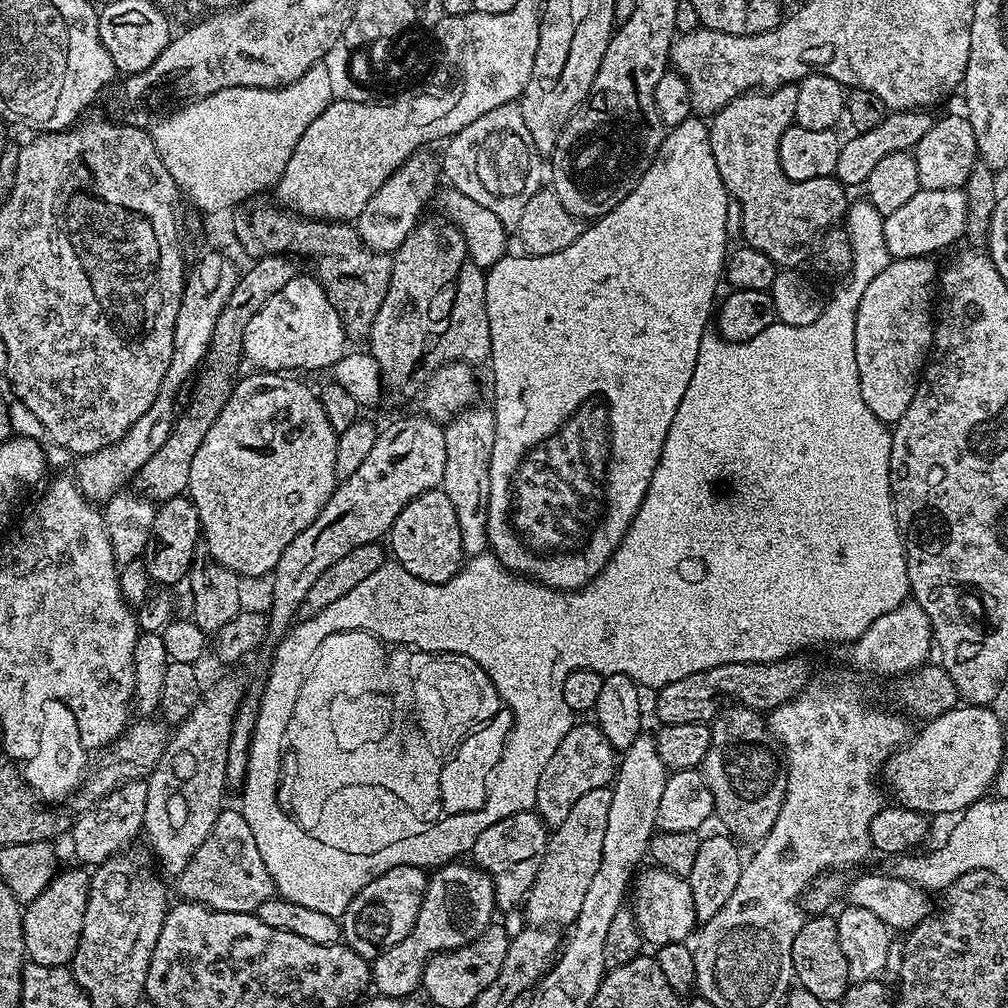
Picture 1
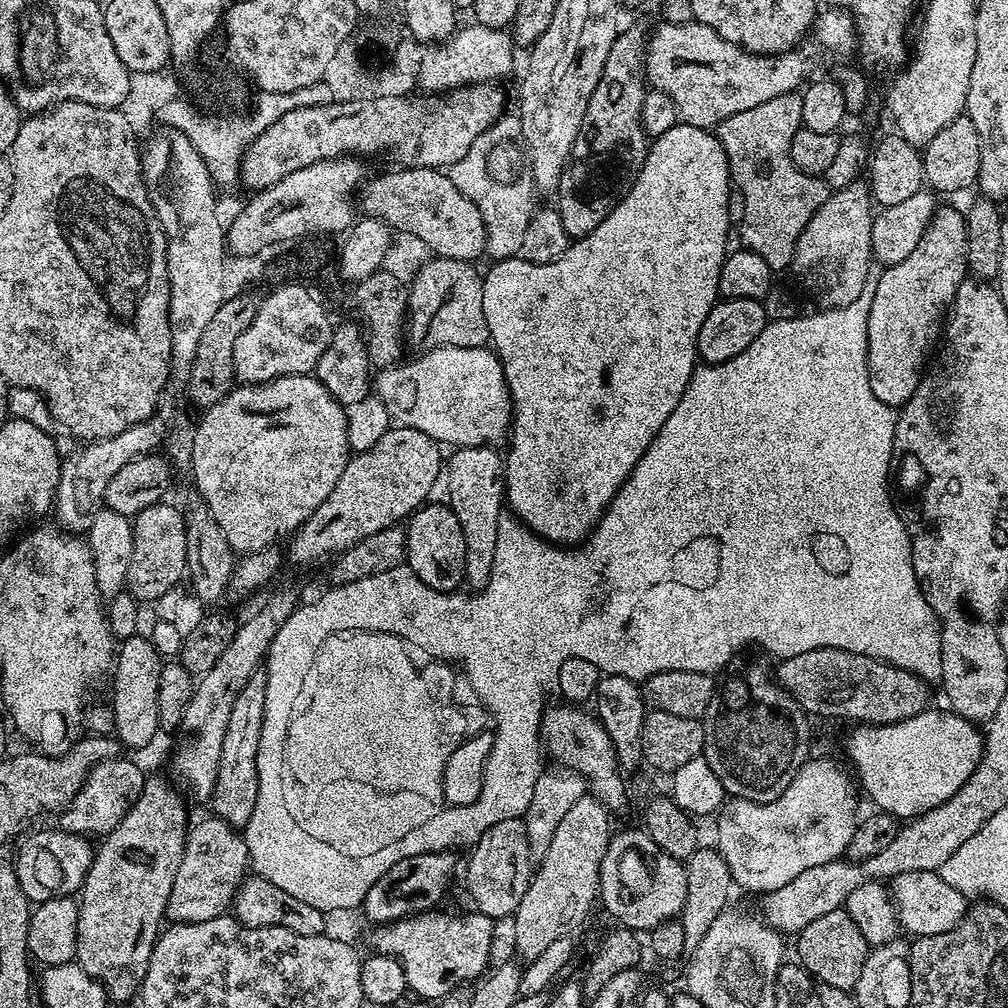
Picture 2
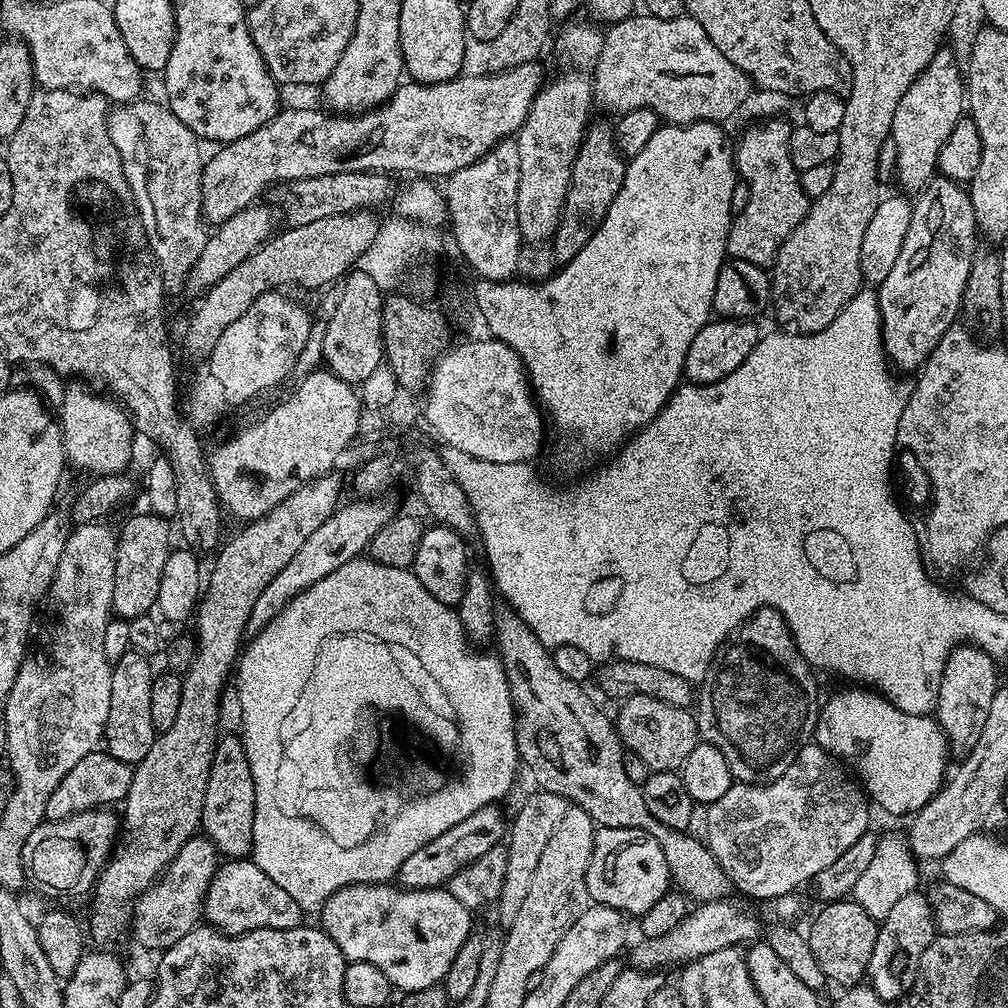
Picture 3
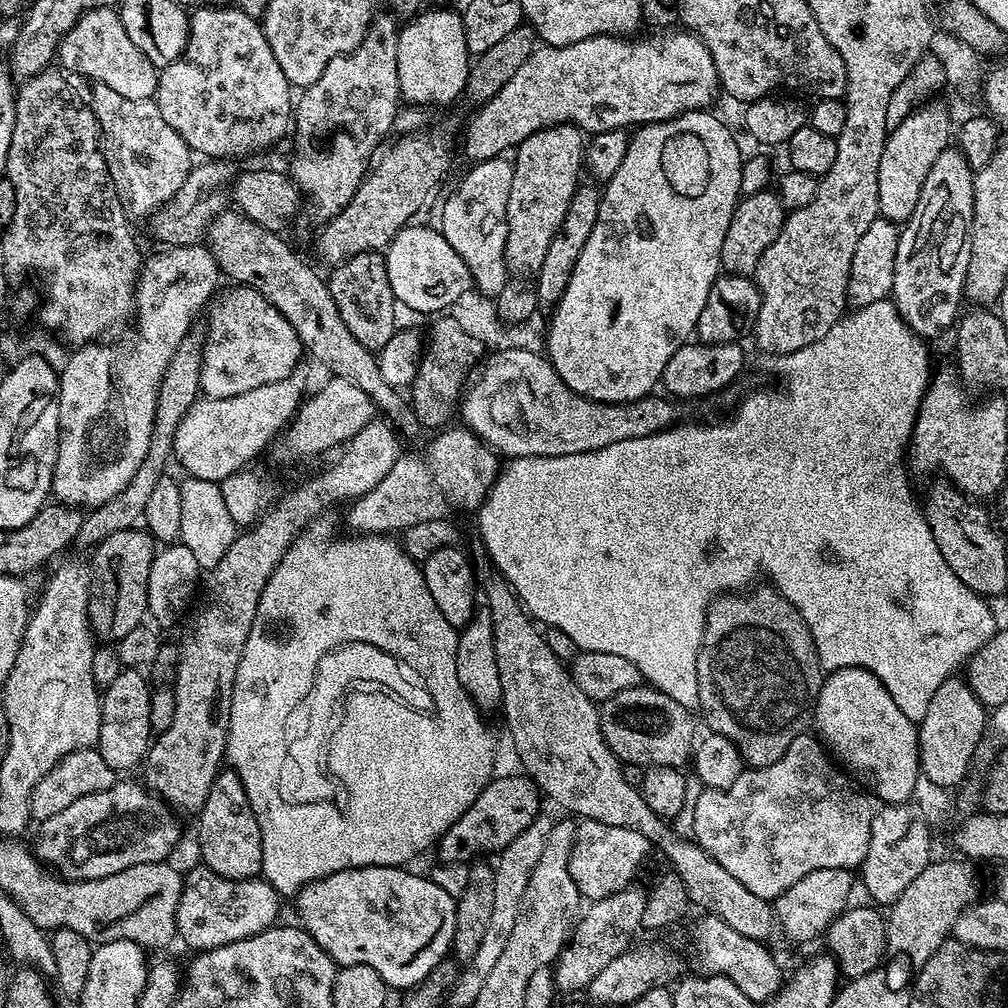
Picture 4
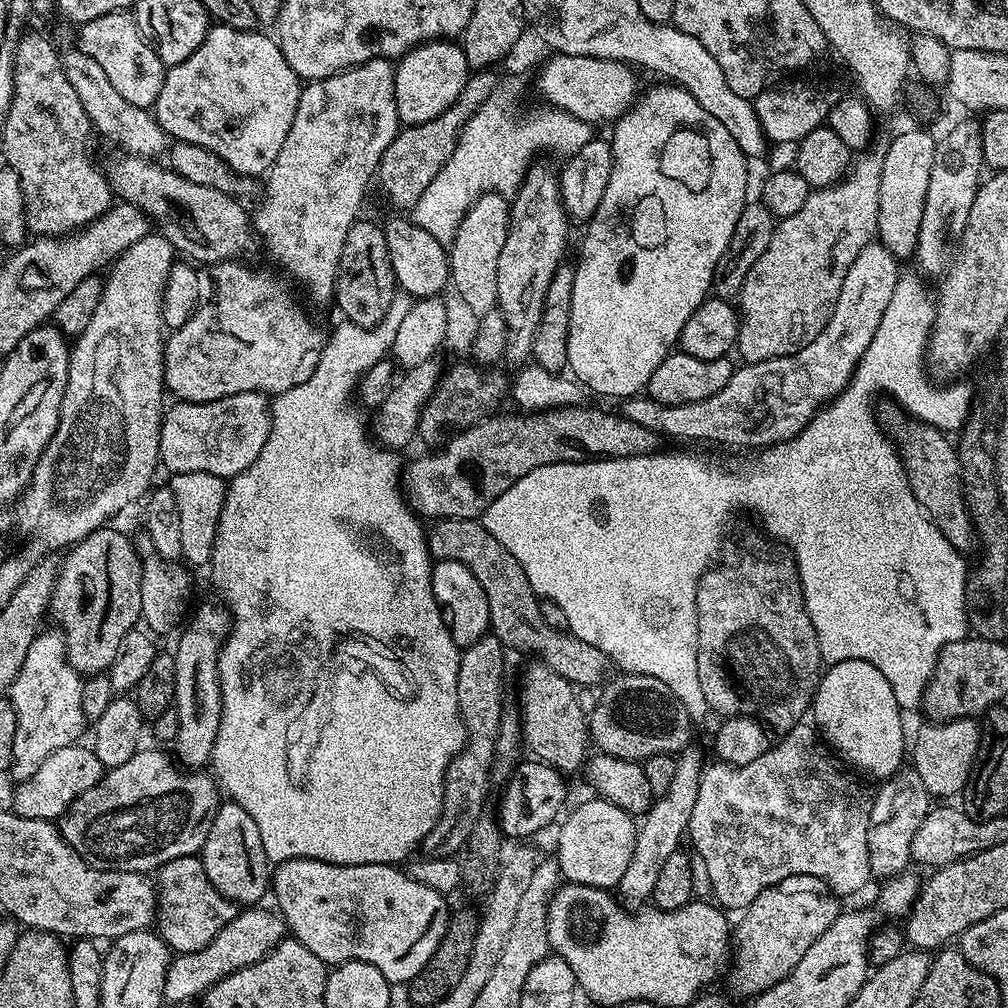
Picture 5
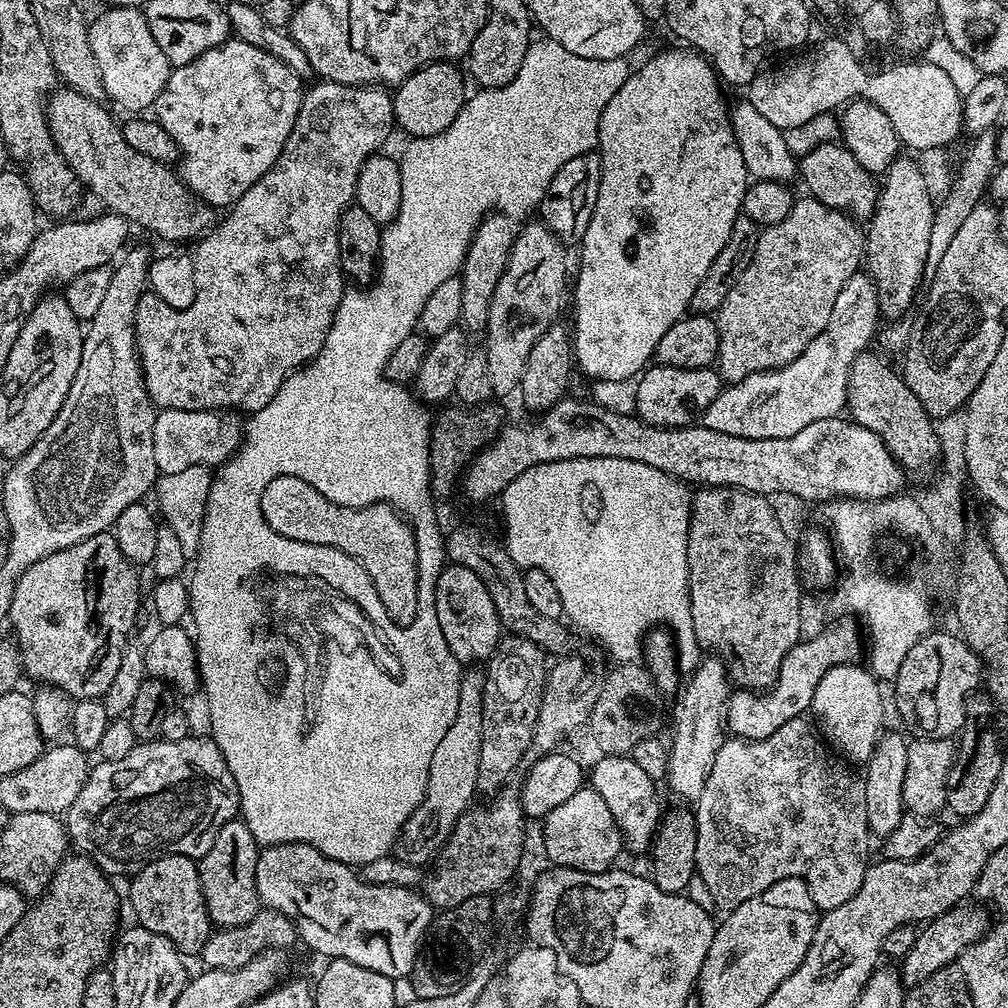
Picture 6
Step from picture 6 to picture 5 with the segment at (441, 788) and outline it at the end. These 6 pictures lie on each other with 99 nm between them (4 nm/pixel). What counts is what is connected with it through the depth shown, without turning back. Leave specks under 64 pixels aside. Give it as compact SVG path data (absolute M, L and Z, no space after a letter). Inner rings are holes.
M494 635L483 636L459 653L458 710L464 723L464 749L452 758L444 775L444 801L438 822L422 843L424 856L455 857L470 838L476 819L485 811L490 769L494 763L496 734L500 725L500 679L504 676L506 649Z

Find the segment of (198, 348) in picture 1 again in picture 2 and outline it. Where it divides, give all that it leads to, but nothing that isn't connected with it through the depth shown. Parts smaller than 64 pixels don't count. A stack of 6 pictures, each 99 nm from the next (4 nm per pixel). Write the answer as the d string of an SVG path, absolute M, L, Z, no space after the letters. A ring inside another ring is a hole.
M168 398L161 399L157 409L150 418L130 426L122 434L110 440L94 440L80 446L72 457L65 459L60 466L60 477L56 487L54 501L55 523L65 533L84 534L94 522L96 515L104 508L106 486L110 486L110 478L126 466L126 462L137 460L139 456L155 453L163 445L168 436L168 429L174 423L172 404Z

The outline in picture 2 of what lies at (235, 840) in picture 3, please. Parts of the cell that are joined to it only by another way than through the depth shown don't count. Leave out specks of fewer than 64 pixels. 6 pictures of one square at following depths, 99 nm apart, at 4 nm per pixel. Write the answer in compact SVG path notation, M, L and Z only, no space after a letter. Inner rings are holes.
M261 666L250 674L250 682L242 686L242 694L230 709L226 735L222 738L222 758L218 762L218 778L210 797L211 815L219 816L237 830L244 829L254 814L254 802L258 802L258 742L262 742L262 718L266 714L267 667Z

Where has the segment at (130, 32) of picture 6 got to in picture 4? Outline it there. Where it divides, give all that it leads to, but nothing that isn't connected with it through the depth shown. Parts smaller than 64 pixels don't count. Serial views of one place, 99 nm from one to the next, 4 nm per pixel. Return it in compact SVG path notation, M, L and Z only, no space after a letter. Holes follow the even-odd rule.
M95 8L78 18L75 26L62 38L58 60L64 63L62 68L65 73L77 72L85 76L88 82L99 81L117 94L122 94L122 98L131 100L153 99L160 81L160 72L150 58L146 58L146 54L142 54L142 50L130 42L116 8Z

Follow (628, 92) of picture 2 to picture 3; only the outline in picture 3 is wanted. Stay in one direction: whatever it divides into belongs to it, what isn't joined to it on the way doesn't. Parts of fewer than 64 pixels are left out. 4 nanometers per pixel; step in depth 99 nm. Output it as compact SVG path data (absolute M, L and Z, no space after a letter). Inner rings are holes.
M604 120L597 124L589 123L584 130L584 141L580 143L580 149L574 158L566 202L562 206L556 233L550 241L552 258L557 265L563 266L571 262L574 254L578 254L578 250L582 250L582 246L586 246L590 238L594 238L594 234L602 226L602 218L606 218L610 202L614 202L614 198L618 198L618 190L622 190L625 167L626 160L620 155L613 125Z

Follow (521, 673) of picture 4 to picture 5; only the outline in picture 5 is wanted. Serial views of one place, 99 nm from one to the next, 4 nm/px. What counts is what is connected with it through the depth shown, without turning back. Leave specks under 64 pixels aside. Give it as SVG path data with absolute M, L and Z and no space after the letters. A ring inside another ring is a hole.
M531 663L525 666L520 676L518 711L523 747L527 751L529 748L532 751L529 753L541 764L548 764L561 774L579 773L585 767L589 755L590 733L585 709L583 712L576 701L577 689L569 680L562 678L562 674L554 674L550 666Z

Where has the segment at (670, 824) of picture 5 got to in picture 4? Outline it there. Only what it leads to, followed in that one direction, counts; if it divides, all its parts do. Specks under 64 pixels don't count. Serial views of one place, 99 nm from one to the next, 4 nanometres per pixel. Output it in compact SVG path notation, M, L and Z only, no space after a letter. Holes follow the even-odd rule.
M629 886L623 888L618 894L610 894L601 900L591 901L583 909L578 923L573 927L569 935L567 944L560 949L559 957L554 965L557 993L583 993L588 984L614 958L617 958L618 955L633 946L634 941L637 939L637 937L635 938L636 932L641 931L642 910L646 910L645 889L636 887Z

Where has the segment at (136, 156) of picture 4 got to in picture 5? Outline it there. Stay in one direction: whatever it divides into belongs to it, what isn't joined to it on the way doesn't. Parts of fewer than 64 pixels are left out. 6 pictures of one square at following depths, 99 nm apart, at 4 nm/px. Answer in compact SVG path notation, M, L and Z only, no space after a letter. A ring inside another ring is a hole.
M72 46L60 52L60 61L64 63L66 78L70 78L70 86L74 86L74 91L82 101L82 110L86 110L86 114L92 119L93 129L99 135L101 132L110 143L124 148L120 150L131 150L136 154L160 151L163 153L169 147L169 137L156 121L155 115L149 109L126 102L126 98L122 98L122 94L118 94L118 90L110 86L110 78L106 78L102 66L98 66L94 58L80 51L79 47Z

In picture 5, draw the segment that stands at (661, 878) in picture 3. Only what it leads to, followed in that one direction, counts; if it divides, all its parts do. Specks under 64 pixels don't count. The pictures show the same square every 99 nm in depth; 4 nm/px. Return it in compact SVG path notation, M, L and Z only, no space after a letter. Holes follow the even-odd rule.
M593 799L563 817L564 825L556 836L554 859L567 883L612 890L619 885L622 874L626 874L626 866L630 866L638 824L631 813L610 801Z

